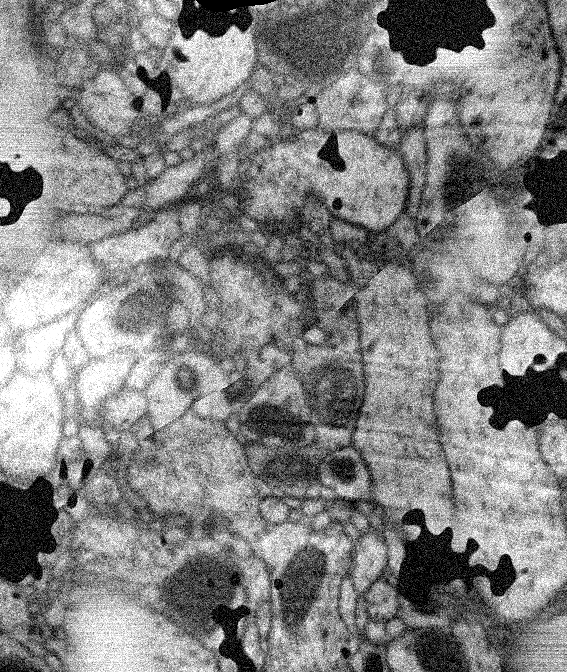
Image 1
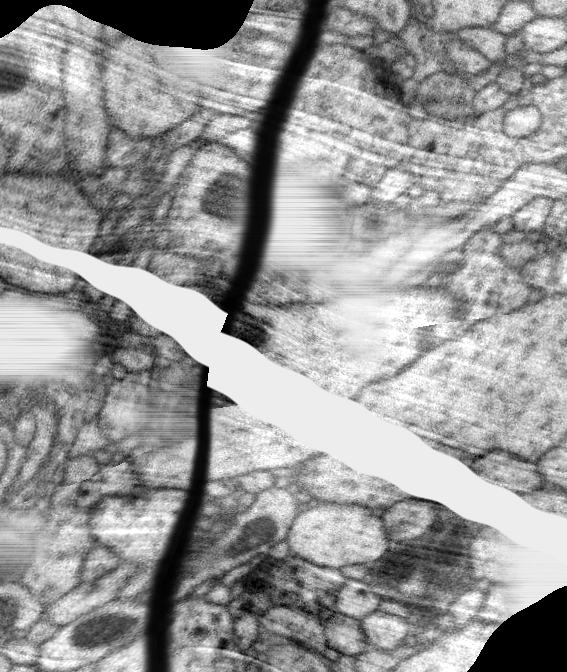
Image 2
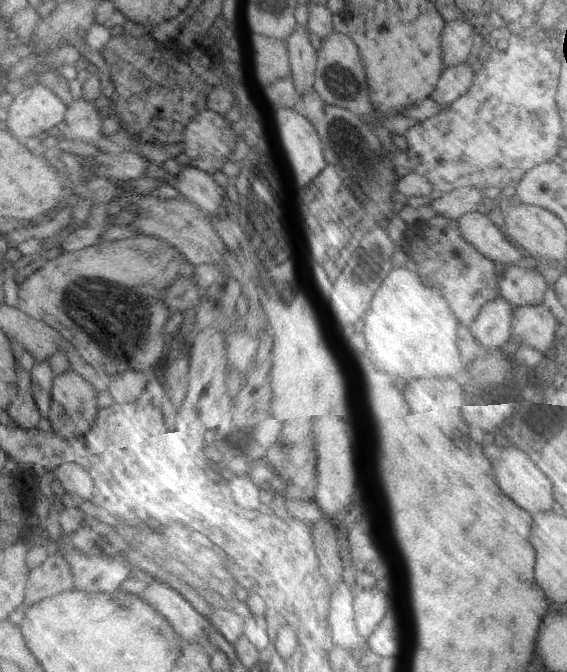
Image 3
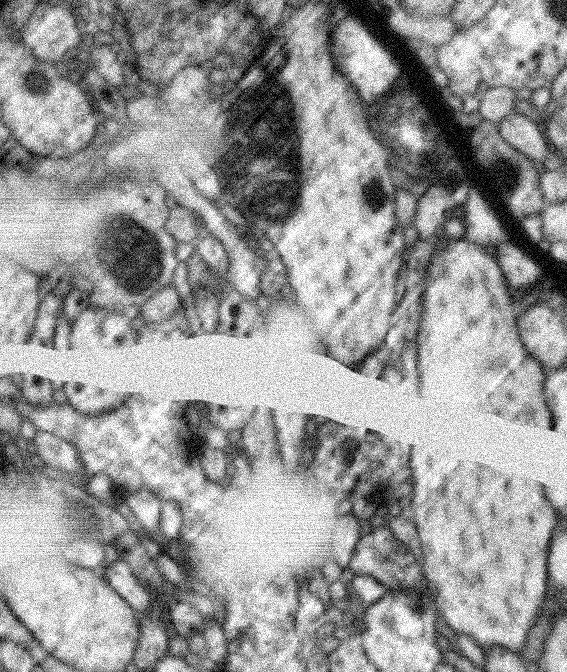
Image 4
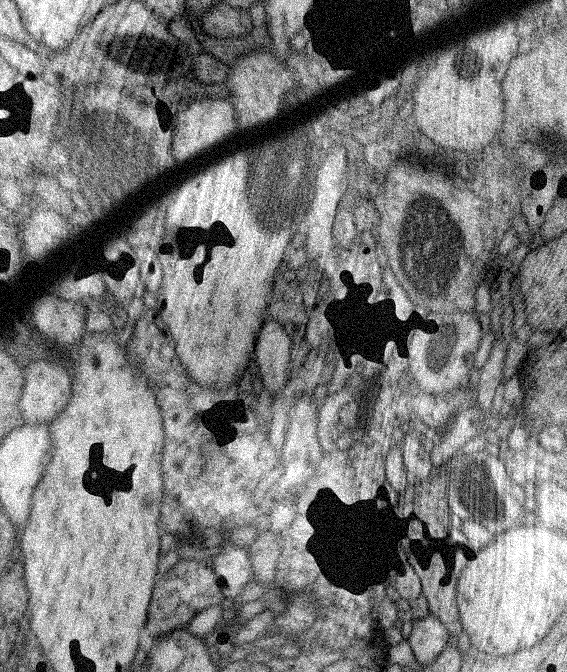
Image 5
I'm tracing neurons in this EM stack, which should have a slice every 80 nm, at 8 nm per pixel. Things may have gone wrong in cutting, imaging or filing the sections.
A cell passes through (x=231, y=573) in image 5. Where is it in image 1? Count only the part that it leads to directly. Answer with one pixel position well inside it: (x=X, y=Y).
(x=372, y=555)

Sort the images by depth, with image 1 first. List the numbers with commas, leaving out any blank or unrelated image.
1, 2, 3, 4, 5

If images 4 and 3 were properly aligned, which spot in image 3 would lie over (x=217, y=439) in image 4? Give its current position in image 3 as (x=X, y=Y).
(x=240, y=464)

